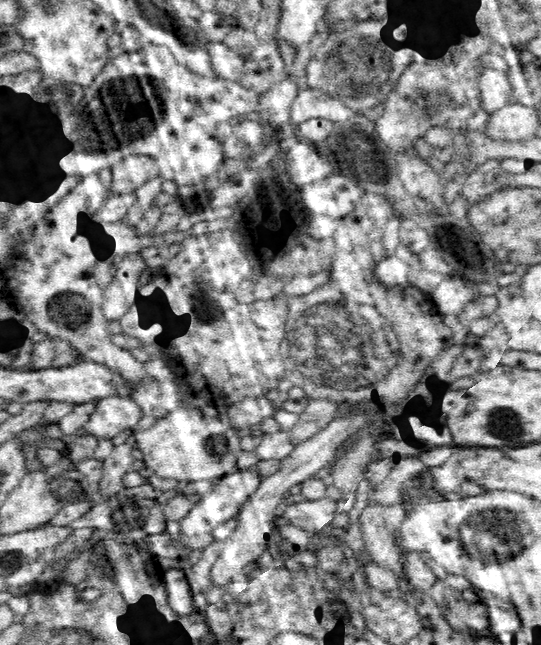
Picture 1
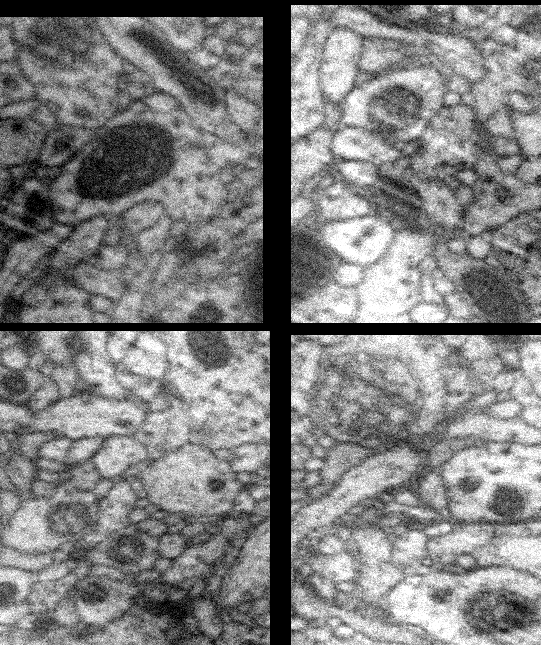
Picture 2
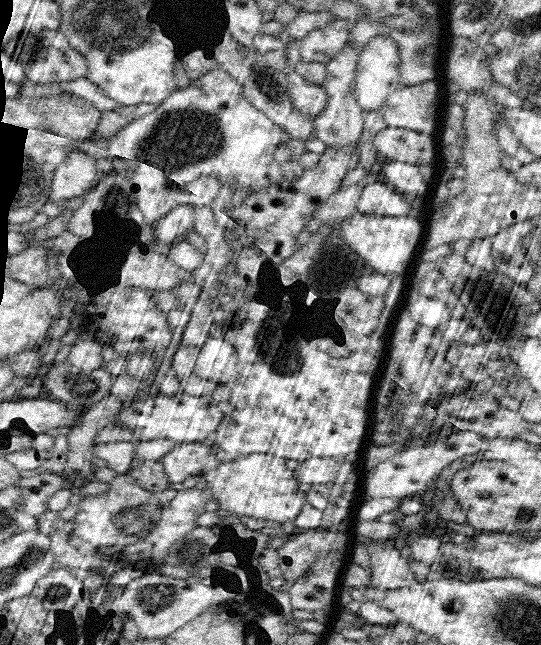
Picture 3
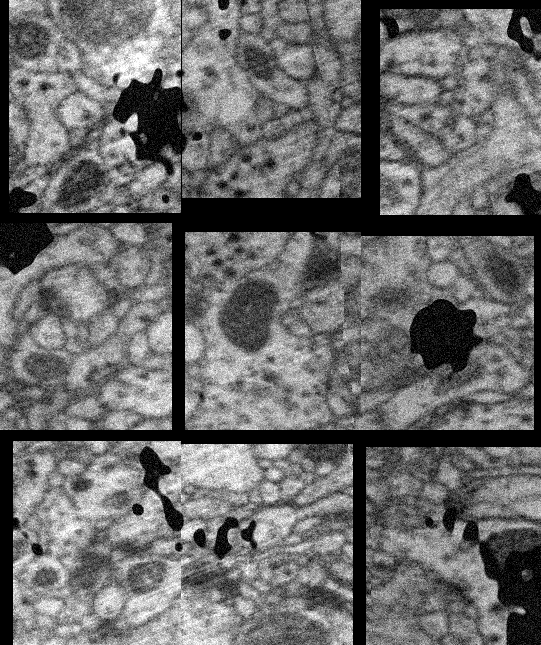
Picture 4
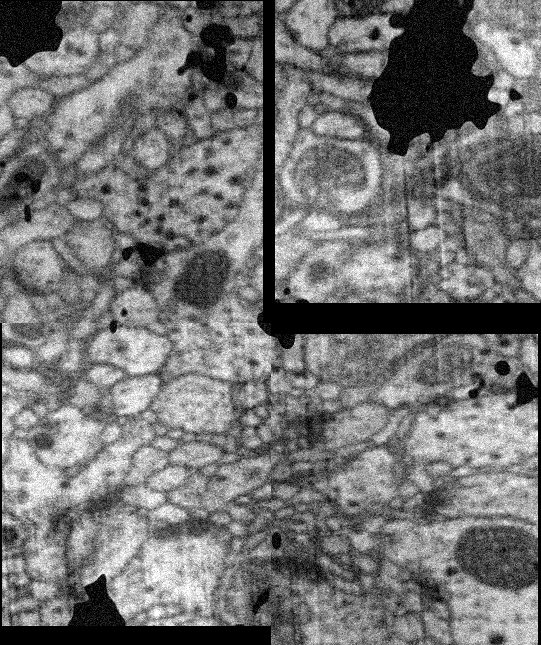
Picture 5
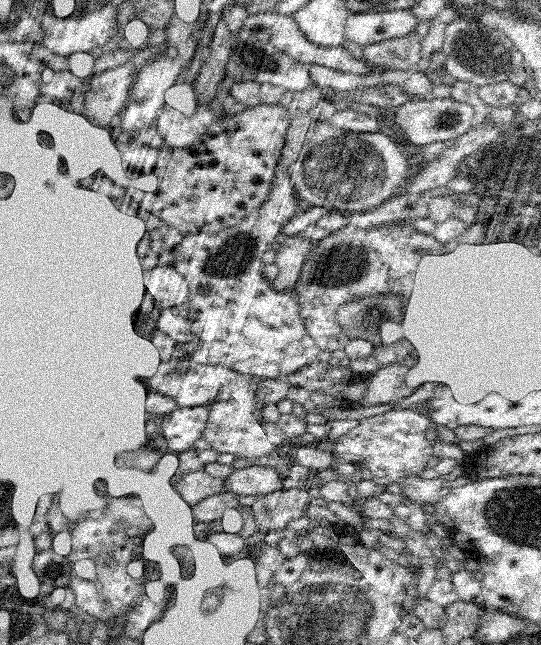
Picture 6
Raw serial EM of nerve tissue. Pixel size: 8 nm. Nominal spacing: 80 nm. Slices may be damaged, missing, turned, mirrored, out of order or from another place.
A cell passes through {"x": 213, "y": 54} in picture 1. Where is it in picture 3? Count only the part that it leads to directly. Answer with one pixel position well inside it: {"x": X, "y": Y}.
{"x": 311, "y": 100}

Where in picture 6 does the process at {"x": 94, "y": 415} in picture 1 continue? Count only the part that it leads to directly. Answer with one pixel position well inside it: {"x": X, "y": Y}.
{"x": 182, "y": 430}

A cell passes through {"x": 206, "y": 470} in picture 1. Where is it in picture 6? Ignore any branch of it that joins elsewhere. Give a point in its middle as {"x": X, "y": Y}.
{"x": 239, "y": 426}

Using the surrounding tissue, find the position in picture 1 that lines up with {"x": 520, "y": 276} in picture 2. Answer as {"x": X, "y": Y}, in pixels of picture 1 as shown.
{"x": 489, "y": 229}

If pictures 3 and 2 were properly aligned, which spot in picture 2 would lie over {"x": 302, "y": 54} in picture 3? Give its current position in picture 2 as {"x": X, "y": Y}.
{"x": 241, "y": 70}

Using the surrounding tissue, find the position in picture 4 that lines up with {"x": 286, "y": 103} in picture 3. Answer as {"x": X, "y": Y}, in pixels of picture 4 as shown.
{"x": 269, "y": 65}

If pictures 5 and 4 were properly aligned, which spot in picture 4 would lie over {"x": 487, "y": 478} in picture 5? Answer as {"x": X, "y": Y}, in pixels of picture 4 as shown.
{"x": 516, "y": 480}

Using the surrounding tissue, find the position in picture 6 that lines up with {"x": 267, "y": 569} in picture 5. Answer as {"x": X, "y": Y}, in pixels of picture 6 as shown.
{"x": 321, "y": 596}

